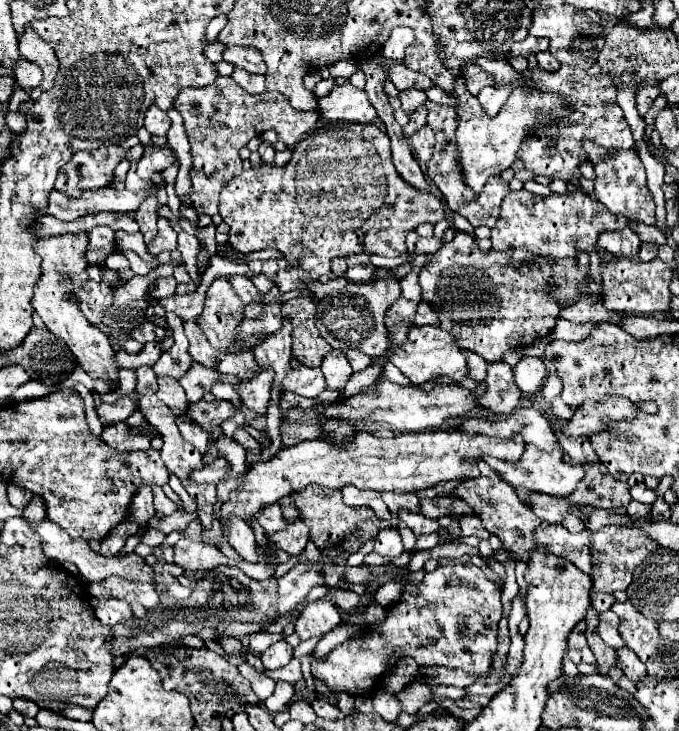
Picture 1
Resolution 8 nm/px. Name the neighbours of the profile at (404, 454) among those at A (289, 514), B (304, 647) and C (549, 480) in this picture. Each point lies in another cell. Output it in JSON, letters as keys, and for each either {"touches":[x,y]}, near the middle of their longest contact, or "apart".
{"A":{"touches":[283,497]},"B":"apart","C":{"touches":[499,437]}}

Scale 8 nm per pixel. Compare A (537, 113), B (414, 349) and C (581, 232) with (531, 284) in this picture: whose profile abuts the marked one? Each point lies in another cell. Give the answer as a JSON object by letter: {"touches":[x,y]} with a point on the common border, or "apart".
{"A":"apart","B":{"touches":[452,335]},"C":{"touches":[531,255]}}

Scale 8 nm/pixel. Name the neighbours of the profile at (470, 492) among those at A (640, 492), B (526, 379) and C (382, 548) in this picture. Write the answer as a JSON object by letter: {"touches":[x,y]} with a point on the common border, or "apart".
{"A":"apart","B":"apart","C":"apart"}

